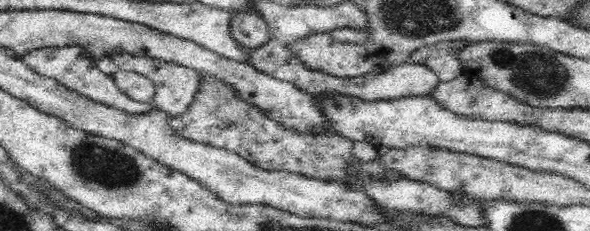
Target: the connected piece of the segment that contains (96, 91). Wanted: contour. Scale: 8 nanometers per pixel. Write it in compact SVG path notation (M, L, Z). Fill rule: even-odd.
M82 46L36 48L22 58L30 69L41 74L41 76L52 78L54 81L60 82L60 85L66 89L84 95L94 102L105 104L110 108L139 115L150 112L150 109L154 107L151 103L138 102L124 94L116 85L114 78L98 69L96 58L92 57Z

